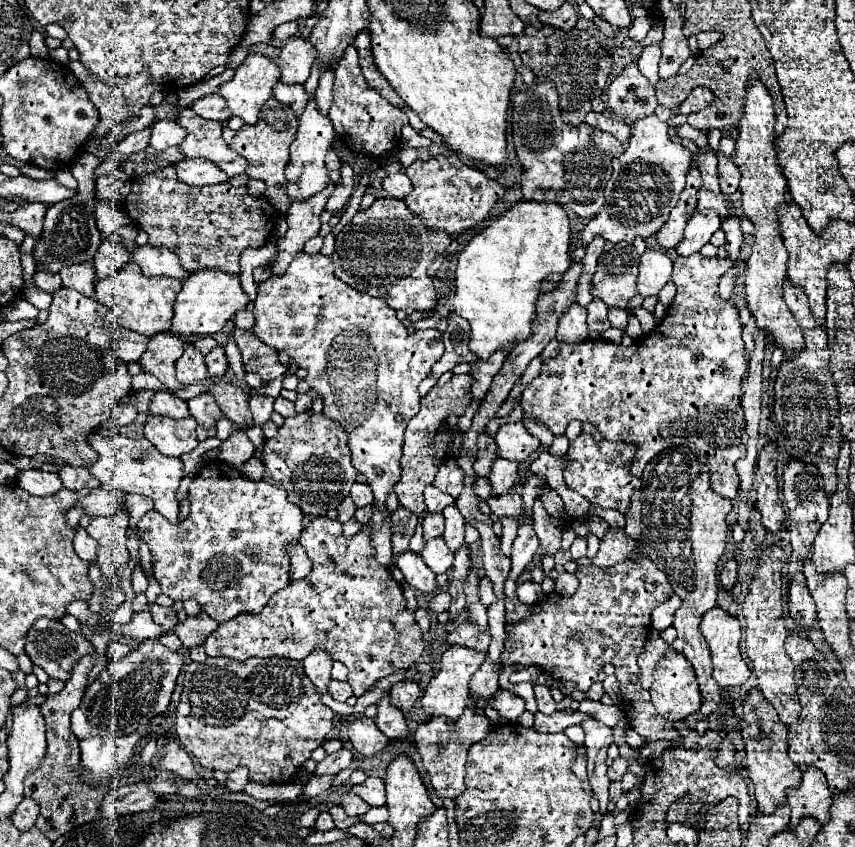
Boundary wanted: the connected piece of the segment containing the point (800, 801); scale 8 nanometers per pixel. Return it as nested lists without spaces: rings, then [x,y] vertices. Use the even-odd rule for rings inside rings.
[[[808,765],[800,785],[788,791],[788,805],[792,809],[790,827],[796,827],[796,823],[800,823],[800,819],[806,815],[816,817],[818,821],[830,821],[832,793],[826,777],[814,765]]]

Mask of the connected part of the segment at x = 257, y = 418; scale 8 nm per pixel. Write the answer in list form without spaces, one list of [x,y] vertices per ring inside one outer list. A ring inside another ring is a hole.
[[[252,395],[248,403],[250,403],[250,411],[252,411],[252,415],[254,415],[254,423],[262,425],[262,423],[270,421],[270,415],[272,415],[272,411],[274,411],[274,407],[272,407],[274,399],[272,399],[272,397]]]

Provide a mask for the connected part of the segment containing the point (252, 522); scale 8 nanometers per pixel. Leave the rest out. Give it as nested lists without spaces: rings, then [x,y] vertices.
[[[220,461],[204,467],[208,467],[210,473],[204,471],[204,475],[200,473],[190,483],[190,515],[180,525],[172,525],[158,511],[150,511],[138,521],[138,535],[150,547],[154,577],[160,583],[162,593],[174,601],[196,599],[202,611],[206,611],[216,623],[224,623],[240,613],[260,613],[272,593],[290,583],[286,545],[300,539],[304,515],[298,505],[286,499],[286,491],[278,485],[250,481]]]

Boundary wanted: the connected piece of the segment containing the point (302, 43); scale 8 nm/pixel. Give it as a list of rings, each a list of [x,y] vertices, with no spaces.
[[[292,37],[282,47],[282,53],[278,57],[278,67],[282,71],[282,79],[288,85],[304,83],[310,77],[312,63],[316,61],[314,45],[302,37]]]

